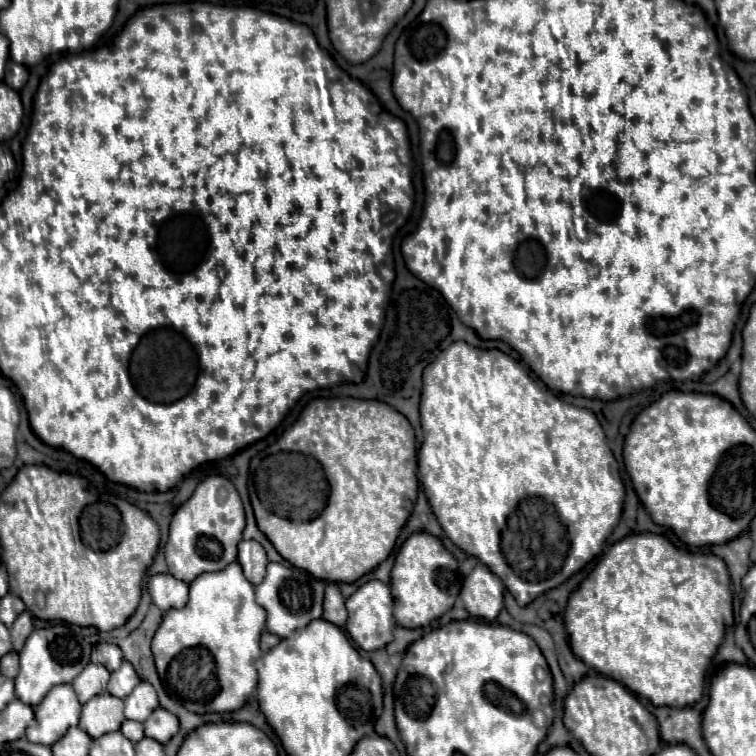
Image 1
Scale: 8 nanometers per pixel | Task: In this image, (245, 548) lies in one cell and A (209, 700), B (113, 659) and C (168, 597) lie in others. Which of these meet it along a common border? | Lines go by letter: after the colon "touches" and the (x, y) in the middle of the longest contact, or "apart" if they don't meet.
A: touches (243, 574)
B: apart
C: apart

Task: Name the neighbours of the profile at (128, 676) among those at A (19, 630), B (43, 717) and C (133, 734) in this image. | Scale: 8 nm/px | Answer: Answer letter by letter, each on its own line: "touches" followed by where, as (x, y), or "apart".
A: apart
B: apart
C: apart

